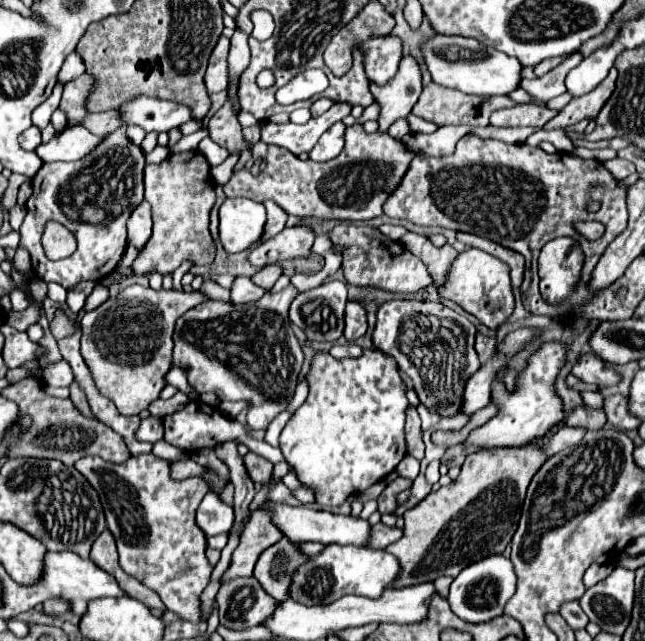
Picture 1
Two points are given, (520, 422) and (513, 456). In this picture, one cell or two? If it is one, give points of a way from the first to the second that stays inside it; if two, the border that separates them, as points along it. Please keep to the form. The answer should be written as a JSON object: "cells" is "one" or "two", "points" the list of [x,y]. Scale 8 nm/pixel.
{"cells":"two","points":[[478,449],[522,447],[544,438],[554,426],[560,425]]}

